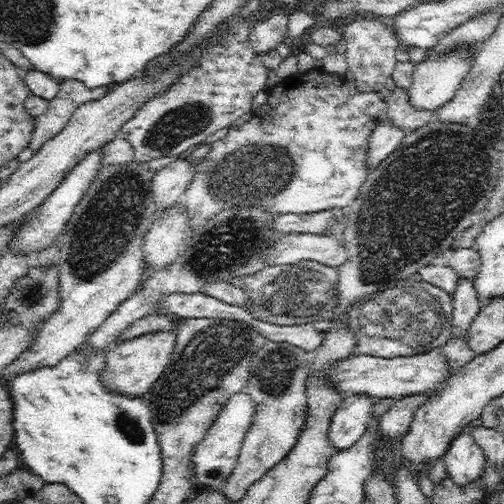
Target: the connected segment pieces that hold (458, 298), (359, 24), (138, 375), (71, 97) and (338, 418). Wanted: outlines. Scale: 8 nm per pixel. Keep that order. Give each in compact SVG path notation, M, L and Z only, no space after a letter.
M459 277L456 291L451 295L452 298L452 316L451 316L451 338L459 336L468 338L472 320L482 306L478 299L478 294L474 289L474 282L468 278Z
M362 17L359 20L348 21L342 37L346 41L345 59L357 89L378 92L388 82L397 63L396 49L400 46L397 33L378 21L378 17Z
M156 330L140 334L136 338L116 343L106 351L107 359L101 372L103 385L112 392L124 396L146 397L156 380L170 364L176 344L176 332L171 330Z
M61 80L58 94L48 101L44 114L35 117L35 128L29 147L36 153L44 142L54 138L66 126L78 106L86 101L98 100L110 91L111 86L88 89L80 81Z
M346 393L332 415L329 430L331 443L337 450L354 446L367 432L372 415L372 399L367 394Z

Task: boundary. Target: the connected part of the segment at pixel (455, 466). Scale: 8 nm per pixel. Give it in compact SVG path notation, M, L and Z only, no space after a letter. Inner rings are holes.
M464 430L454 441L450 442L443 456L447 474L456 484L466 486L476 478L483 476L488 465L484 453L469 430Z

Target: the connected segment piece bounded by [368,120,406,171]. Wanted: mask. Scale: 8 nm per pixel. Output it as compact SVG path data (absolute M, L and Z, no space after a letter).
M389 120L379 124L369 136L368 170L376 169L394 150L402 144L406 132Z

